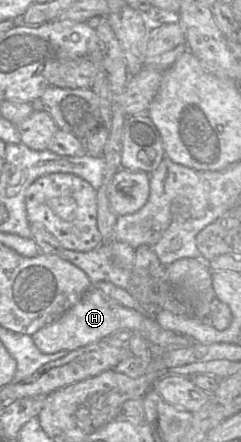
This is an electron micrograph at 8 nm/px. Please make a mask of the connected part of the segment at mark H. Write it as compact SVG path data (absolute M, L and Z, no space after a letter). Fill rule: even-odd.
M92 287L78 303L66 311L60 318L39 329L31 337L41 352L52 354L61 350L72 351L84 347L105 339L118 331L138 332L149 343L163 350L187 348L196 343L189 337L163 329L152 316L147 316L134 309L124 307L105 295L97 287Z

